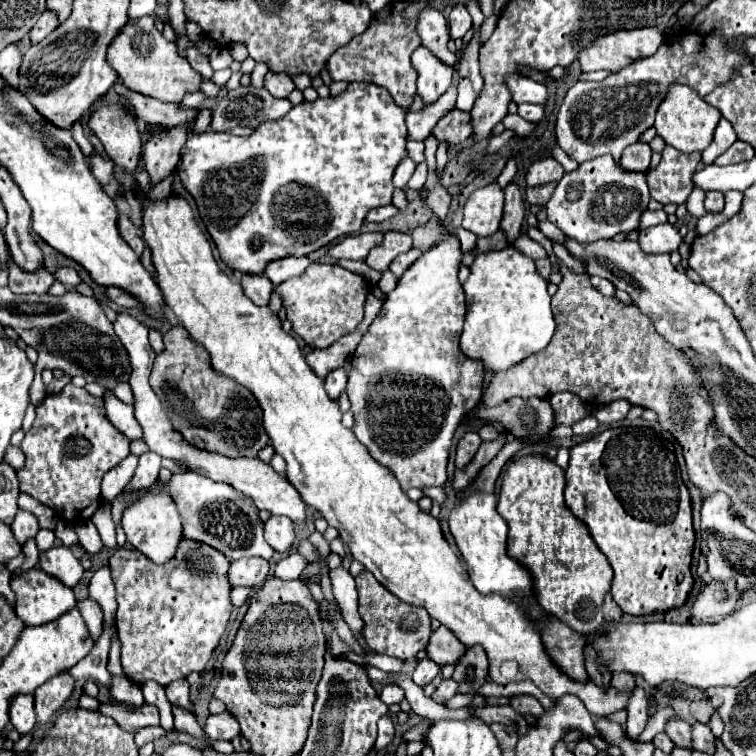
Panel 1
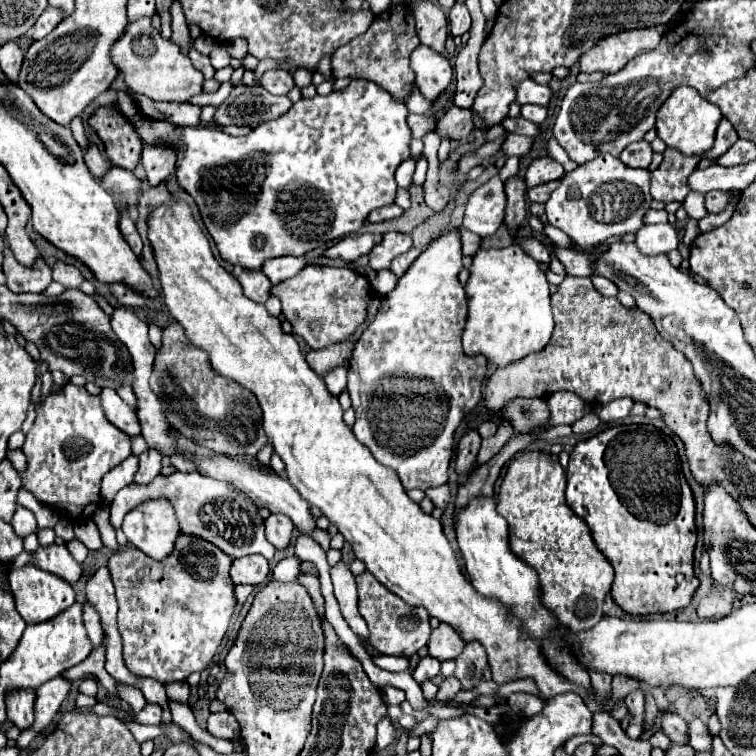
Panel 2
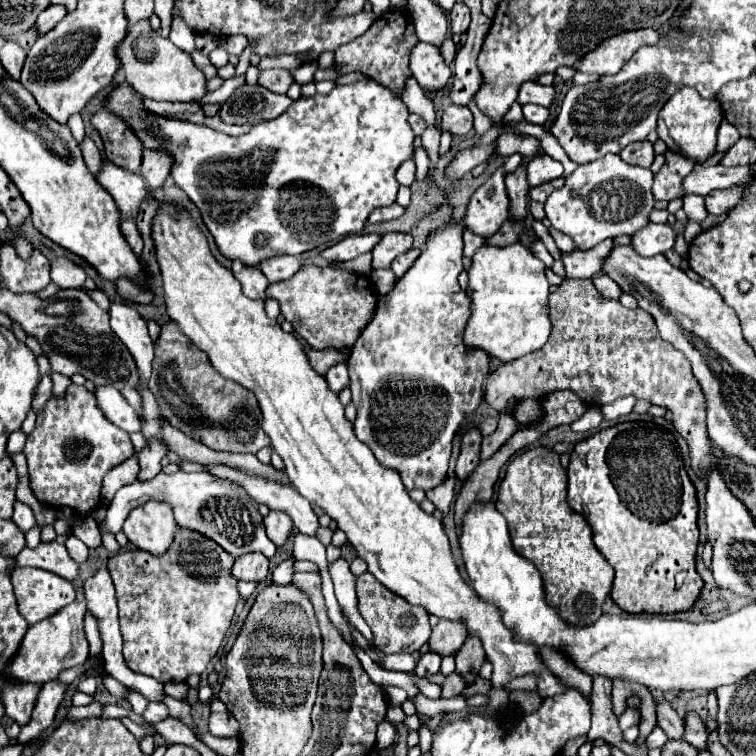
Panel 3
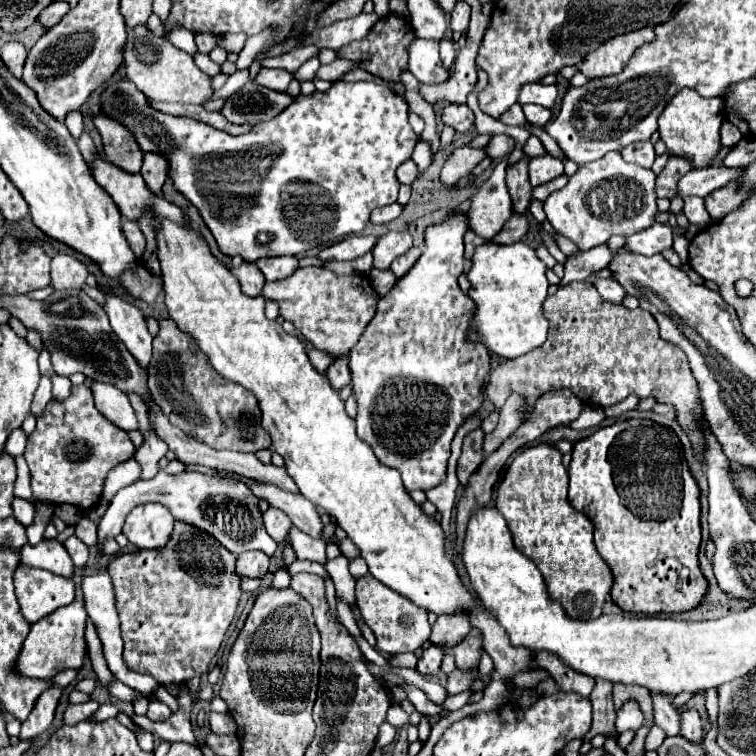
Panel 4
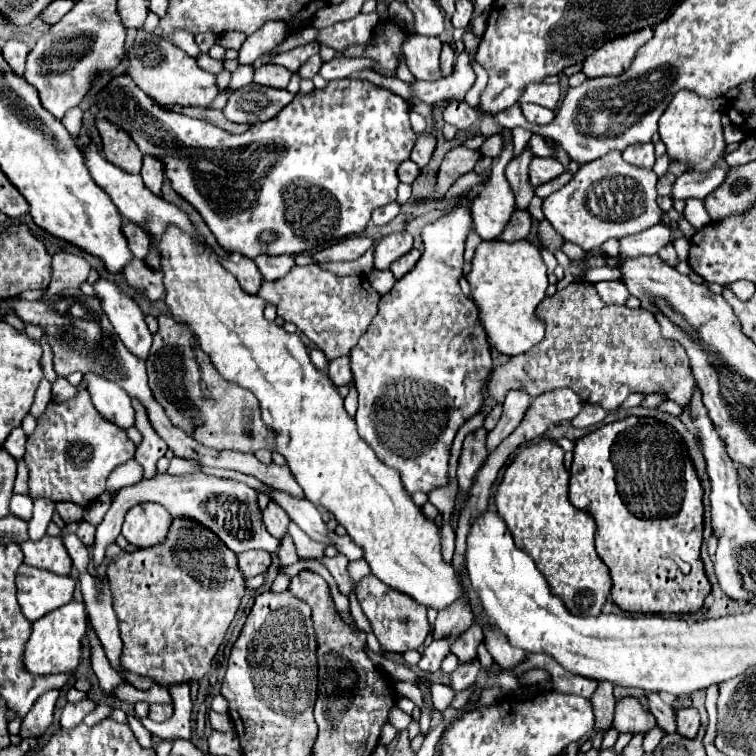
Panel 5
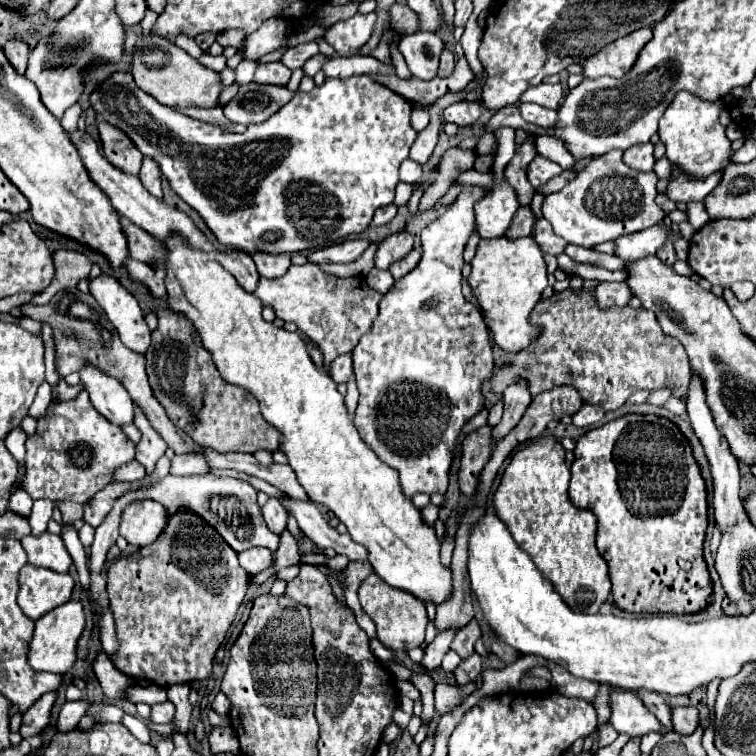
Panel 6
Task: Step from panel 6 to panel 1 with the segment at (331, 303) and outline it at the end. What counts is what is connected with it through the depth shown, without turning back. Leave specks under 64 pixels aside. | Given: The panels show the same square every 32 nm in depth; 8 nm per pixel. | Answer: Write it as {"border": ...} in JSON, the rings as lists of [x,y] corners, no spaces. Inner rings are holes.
{"border":[[[314,262],[306,268],[304,276],[288,278],[274,290],[282,296],[286,318],[292,322],[292,330],[312,348],[328,348],[348,332],[354,332],[362,322],[370,284],[362,276],[340,266]]]}

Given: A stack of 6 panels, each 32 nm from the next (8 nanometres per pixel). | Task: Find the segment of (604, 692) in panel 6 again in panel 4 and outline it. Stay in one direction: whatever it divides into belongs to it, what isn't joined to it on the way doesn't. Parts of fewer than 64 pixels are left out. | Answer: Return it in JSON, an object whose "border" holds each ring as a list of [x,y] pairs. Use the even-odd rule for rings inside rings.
{"border":[[[596,680],[596,688],[590,694],[590,702],[594,710],[594,722],[592,722],[592,730],[586,734],[588,740],[592,740],[596,734],[604,734],[604,736],[618,734],[614,726],[616,712],[612,702],[612,682]]]}

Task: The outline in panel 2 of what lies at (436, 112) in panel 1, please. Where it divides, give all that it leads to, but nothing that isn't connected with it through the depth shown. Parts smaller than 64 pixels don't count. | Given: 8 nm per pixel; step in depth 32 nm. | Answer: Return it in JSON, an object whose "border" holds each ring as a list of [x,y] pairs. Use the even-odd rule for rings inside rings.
{"border":[[[410,114],[408,116],[408,126],[412,130],[412,136],[414,138],[422,138],[428,130],[434,128],[434,122],[428,120],[426,116],[420,116],[420,114]]]}

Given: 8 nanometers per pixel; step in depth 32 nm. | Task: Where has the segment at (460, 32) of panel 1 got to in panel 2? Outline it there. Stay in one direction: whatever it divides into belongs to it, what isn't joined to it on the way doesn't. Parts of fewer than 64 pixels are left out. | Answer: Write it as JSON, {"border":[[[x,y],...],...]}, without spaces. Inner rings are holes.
{"border":[[[456,2],[452,6],[448,20],[450,20],[452,36],[462,36],[470,28],[470,12],[468,12],[468,8],[462,2]]]}

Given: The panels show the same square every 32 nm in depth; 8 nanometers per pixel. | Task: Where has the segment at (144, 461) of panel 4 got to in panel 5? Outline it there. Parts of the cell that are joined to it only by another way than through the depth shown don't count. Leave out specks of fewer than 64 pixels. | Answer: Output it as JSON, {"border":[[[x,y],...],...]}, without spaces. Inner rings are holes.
{"border":[[[136,422],[136,428],[144,425],[144,428],[140,428],[142,432],[142,442],[138,444],[136,448],[136,460],[142,464],[144,468],[144,478],[152,478],[156,474],[156,462],[158,458],[164,456],[164,452],[168,450],[168,446],[164,444],[164,440],[154,432],[154,428],[145,426],[146,423],[150,422]]]}

